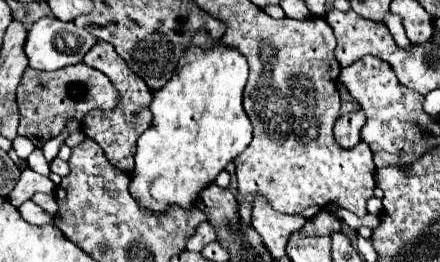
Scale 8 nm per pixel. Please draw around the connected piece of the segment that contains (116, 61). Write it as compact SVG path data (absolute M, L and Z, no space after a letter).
M96 41L94 47L84 55L84 63L88 67L94 67L98 71L102 71L110 83L116 87L116 91L120 93L120 101L114 109L110 111L90 111L84 121L82 121L82 131L86 137L94 139L102 149L104 155L108 157L108 161L118 167L120 171L128 171L132 173L134 167L134 156L136 153L138 137L150 127L152 123L152 111L150 111L150 101L152 101L152 91L146 87L146 83L142 79L138 79L130 67L124 63L124 59L116 53L116 49L106 43L106 41Z

